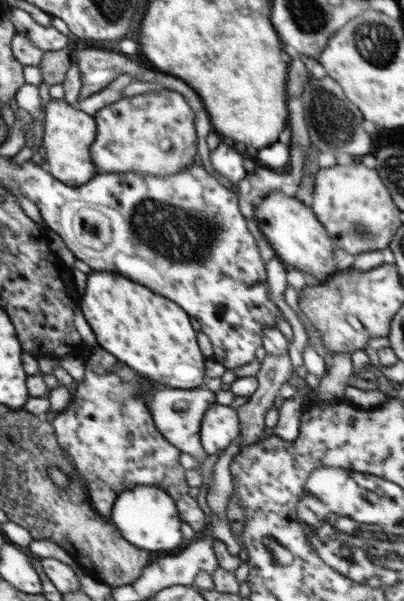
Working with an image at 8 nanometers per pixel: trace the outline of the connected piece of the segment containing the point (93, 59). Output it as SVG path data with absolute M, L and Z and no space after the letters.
M101 49L81 50L74 61L78 64L82 82L79 101L101 92L119 74L130 74L134 80L140 80L143 72L148 70L127 55Z

